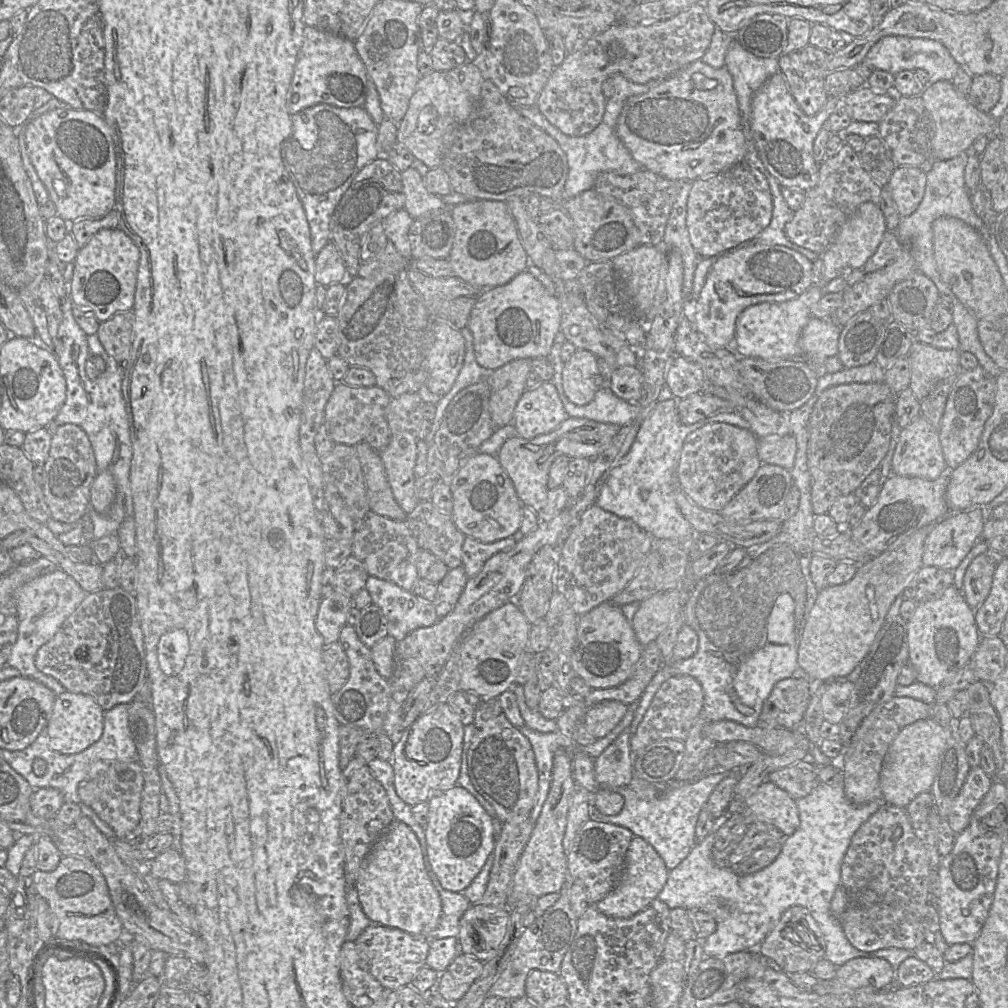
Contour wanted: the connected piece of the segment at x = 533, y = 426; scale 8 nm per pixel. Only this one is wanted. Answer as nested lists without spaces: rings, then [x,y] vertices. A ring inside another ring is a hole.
[[[547,381],[523,393],[510,424],[515,427],[517,437],[532,439],[550,433],[567,418],[555,384]]]

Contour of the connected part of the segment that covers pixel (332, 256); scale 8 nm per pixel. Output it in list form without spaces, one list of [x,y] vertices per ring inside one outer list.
[[[328,243],[315,255],[315,282],[327,287],[343,283],[346,277],[346,268],[339,250],[333,243]]]

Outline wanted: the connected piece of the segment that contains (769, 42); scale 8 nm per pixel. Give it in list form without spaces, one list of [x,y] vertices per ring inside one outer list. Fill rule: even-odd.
[[[759,14],[736,31],[735,40],[755,56],[778,58],[787,44],[787,25],[788,18],[781,14]]]

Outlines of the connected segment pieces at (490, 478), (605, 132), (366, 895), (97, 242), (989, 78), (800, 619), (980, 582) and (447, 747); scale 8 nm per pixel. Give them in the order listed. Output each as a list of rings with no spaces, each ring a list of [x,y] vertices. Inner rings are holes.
[[[477,452],[458,469],[449,483],[453,506],[451,516],[466,536],[484,543],[512,537],[519,532],[525,506],[496,456]]]
[[[606,100],[605,112],[600,124],[583,136],[569,136],[552,125],[535,106],[515,105],[518,112],[557,141],[568,162],[568,177],[564,187],[564,200],[577,196],[593,188],[597,176],[602,172],[615,172],[623,175],[638,173],[642,167],[630,155],[616,134],[616,123],[626,100]]]
[[[393,821],[375,841],[358,872],[358,877],[356,880],[356,890],[358,893],[360,904],[366,916],[375,924],[381,924],[383,926],[397,928],[413,935],[421,936],[432,940],[431,933],[438,927],[442,915],[442,902],[440,893],[434,886],[431,875],[434,875],[434,873],[431,870],[429,862],[423,853],[420,841],[415,835],[415,833],[406,824],[400,821]]]
[[[120,228],[102,229],[79,249],[73,262],[69,298],[75,307],[91,310],[100,322],[117,313],[132,311],[140,250]]]
[[[994,74],[974,76],[967,98],[978,110],[989,113],[1001,97],[1000,77]]]
[[[875,362],[844,368],[833,373],[820,373],[812,397],[801,407],[789,412],[790,434],[796,439],[795,462],[790,470],[793,486],[799,491],[799,507],[795,515],[782,522],[779,533],[770,541],[745,550],[743,560],[726,573],[712,573],[696,582],[683,607],[684,623],[698,635],[696,653],[682,661],[665,663],[662,667],[674,675],[690,675],[702,687],[704,702],[702,716],[705,721],[731,720],[747,727],[756,727],[764,701],[774,685],[790,678],[798,669],[798,642],[809,612],[817,599],[819,589],[810,576],[813,556],[812,542],[816,536],[811,503],[811,476],[808,469],[808,420],[819,396],[829,387],[849,383],[885,383],[885,369]]]
[[[984,554],[975,557],[967,567],[961,592],[971,608],[978,608],[987,598],[995,568]]]
[[[447,703],[439,704],[423,713],[394,744],[391,763],[394,772],[394,787],[397,795],[408,805],[428,802],[433,796],[457,785],[461,768],[462,745],[465,726]]]

